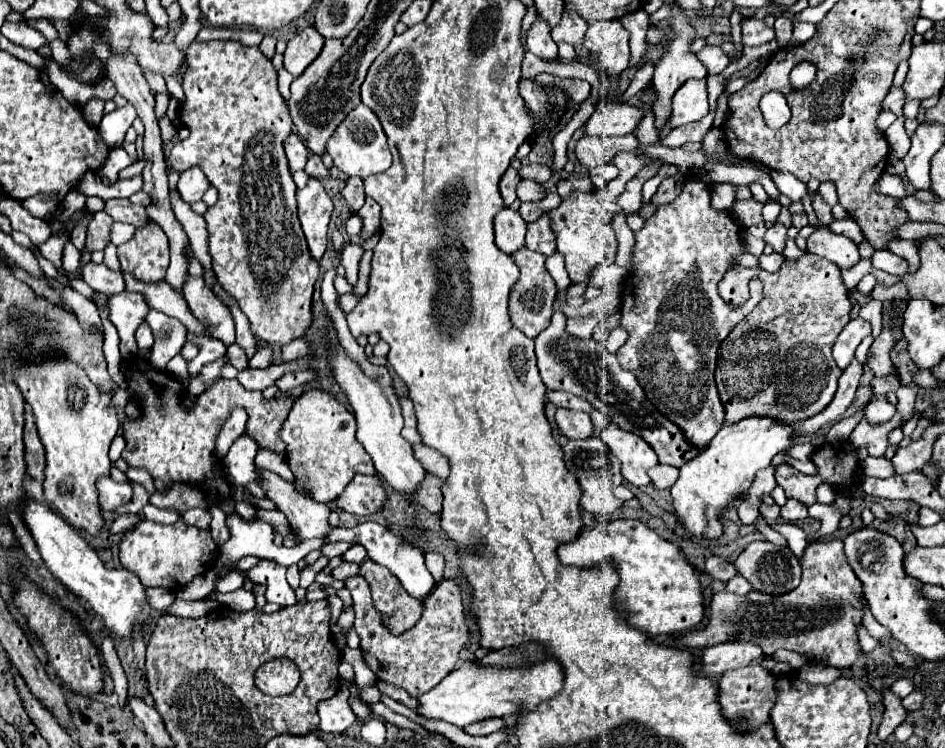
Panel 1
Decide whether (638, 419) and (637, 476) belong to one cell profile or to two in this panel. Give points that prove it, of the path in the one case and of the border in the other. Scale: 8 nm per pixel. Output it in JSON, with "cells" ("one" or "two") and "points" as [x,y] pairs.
{"cells":"two","points":[[608,422],[615,423],[622,430],[630,431],[642,437],[657,454],[658,463]]}

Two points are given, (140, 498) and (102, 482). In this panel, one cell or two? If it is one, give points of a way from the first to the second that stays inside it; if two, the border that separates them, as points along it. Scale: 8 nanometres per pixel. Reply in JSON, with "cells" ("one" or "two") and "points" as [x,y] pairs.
{"cells":"two","points":[[113,513],[119,507],[124,506],[131,500],[131,483]]}

